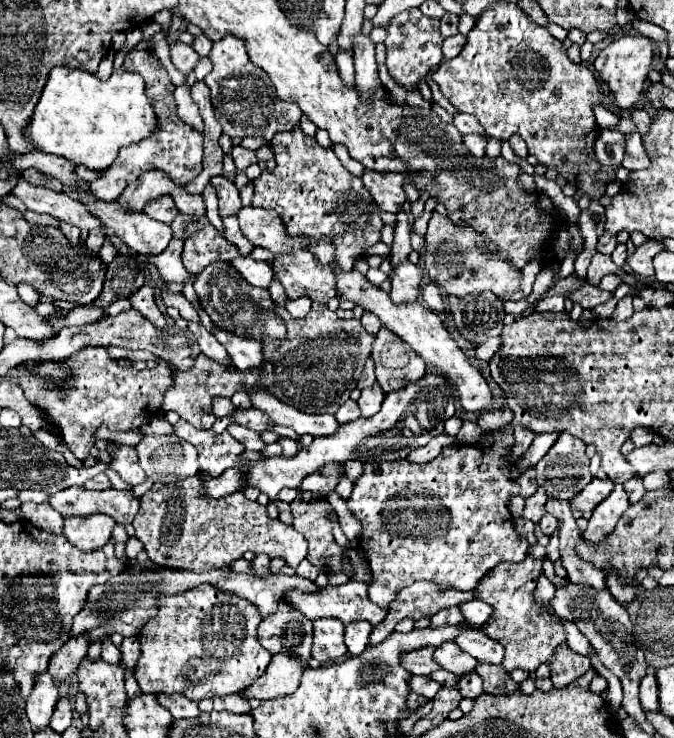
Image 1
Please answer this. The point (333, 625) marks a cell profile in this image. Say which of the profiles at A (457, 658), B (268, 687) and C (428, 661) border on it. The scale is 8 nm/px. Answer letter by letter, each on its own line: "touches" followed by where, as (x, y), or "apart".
A: apart
B: touches (316, 659)
C: apart

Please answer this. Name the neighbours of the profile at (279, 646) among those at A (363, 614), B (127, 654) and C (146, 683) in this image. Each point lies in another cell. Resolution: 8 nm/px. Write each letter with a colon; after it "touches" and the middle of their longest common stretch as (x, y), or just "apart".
A: touches (298, 609)
B: apart
C: touches (259, 639)

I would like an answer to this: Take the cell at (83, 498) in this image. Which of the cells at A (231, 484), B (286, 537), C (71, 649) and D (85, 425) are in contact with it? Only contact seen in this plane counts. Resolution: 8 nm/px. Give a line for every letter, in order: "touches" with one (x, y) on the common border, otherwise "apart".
A: apart
B: touches (137, 511)
C: apart
D: apart

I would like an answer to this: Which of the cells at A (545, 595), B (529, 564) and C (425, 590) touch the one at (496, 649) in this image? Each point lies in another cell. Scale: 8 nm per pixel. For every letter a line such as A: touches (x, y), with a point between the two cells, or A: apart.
A: apart
B: touches (498, 641)
C: apart

